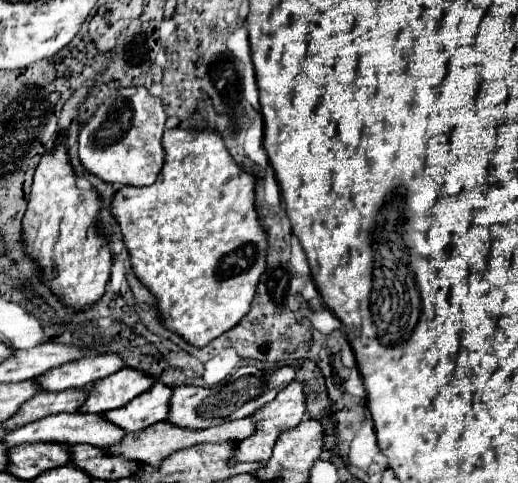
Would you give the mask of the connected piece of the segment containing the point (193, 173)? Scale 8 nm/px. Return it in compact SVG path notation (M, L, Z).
M169 129L163 133L161 137L161 145L165 151L165 163L163 169L157 177L157 181L149 187L121 187L111 203L111 215L115 217L115 221L121 227L121 235L125 241L125 249L129 251L129 261L133 267L133 273L137 275L137 279L149 287L149 291L153 291L153 297L157 299L157 315L161 319L161 323L171 329L173 333L181 335L189 345L193 347L205 347L209 341L217 339L219 335L223 335L225 331L233 329L249 311L249 305L253 301L253 295L257 291L257 283L261 273L265 271L265 255L267 255L267 233L263 231L263 227L259 225L257 213L255 213L255 177L247 175L245 171L241 171L235 161L231 159L229 151L225 149L221 135L217 131L185 131L185 129Z

